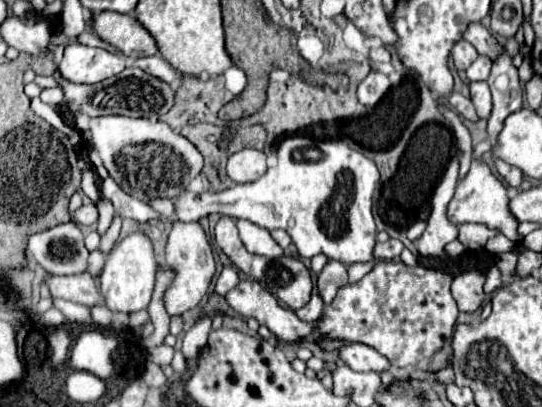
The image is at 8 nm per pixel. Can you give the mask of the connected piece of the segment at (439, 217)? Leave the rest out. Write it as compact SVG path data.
M454 155L434 191L432 197L432 213L428 217L426 231L416 241L416 249L422 257L446 257L444 245L458 237L458 225L448 217L448 203L454 197L454 189L458 185L458 169L460 155Z

